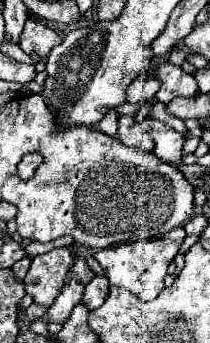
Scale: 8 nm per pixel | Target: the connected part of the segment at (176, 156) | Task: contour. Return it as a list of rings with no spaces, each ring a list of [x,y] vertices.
[[[162,128],[152,132],[152,138],[156,142],[154,154],[164,160],[164,162],[178,162],[182,158],[182,146],[184,146],[184,136],[172,128]]]

